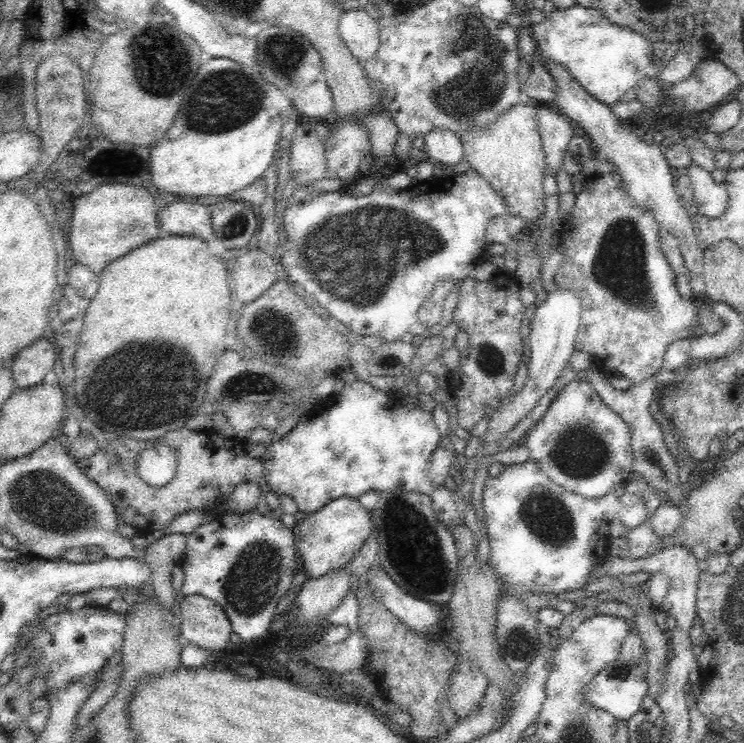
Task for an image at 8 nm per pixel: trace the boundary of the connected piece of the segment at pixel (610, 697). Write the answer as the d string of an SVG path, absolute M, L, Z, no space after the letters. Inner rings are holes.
M616 660L605 670L596 675L586 686L584 690L584 700L588 705L609 712L617 720L630 720L642 706L642 702L647 694L647 677L644 661L624 665Z

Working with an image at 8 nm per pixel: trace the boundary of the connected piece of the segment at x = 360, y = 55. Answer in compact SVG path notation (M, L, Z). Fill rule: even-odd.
M364 9L345 10L338 30L344 44L362 64L378 48L380 37L377 20Z

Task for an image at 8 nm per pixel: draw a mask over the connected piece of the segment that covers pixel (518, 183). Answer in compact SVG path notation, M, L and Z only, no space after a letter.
M524 98L484 130L472 130L461 138L463 158L503 198L508 215L522 217L529 224L534 224L545 212L545 153L538 130L537 110L537 102Z

